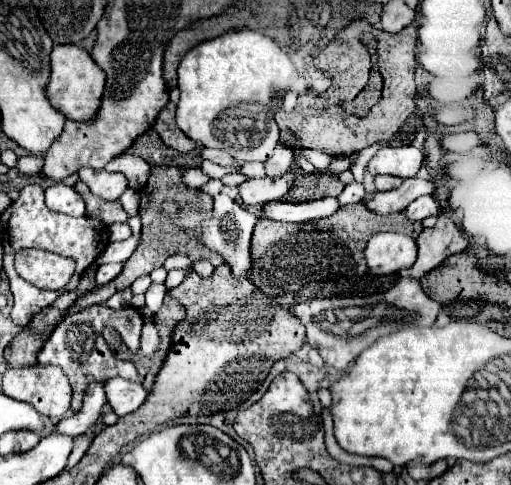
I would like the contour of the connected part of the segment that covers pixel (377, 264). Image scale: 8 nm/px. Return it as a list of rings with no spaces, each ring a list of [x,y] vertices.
[[[397,232],[373,234],[365,246],[365,260],[373,274],[393,274],[411,268],[417,258],[417,244],[413,238]]]

